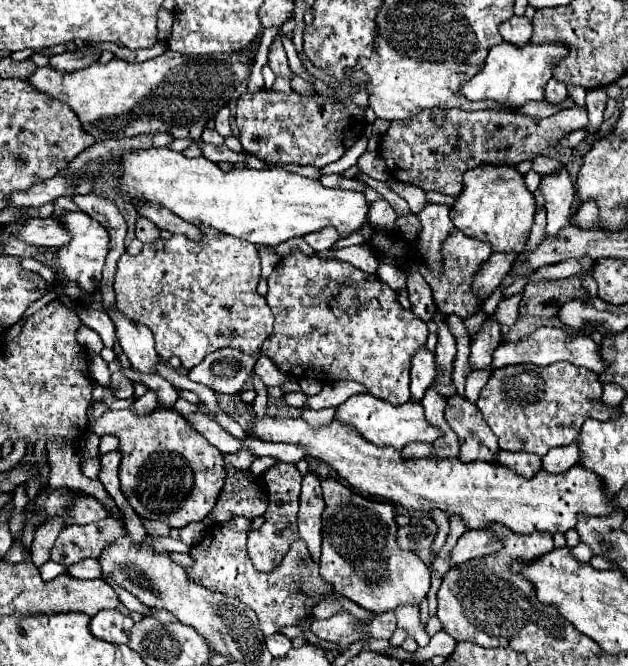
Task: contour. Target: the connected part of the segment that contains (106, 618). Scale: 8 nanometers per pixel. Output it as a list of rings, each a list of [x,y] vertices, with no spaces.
[[[102,610],[90,622],[90,630],[96,638],[114,642],[114,644],[128,644],[132,618],[120,614],[118,610]]]

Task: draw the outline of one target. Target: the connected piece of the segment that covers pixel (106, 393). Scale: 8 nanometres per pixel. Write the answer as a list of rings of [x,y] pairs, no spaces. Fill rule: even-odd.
[[[96,384],[92,400],[94,400],[94,402],[102,402],[108,410],[120,410],[120,408],[132,408],[132,404],[134,404],[134,400],[136,400],[136,398],[120,400],[120,398],[116,398],[116,396],[112,394],[112,390],[110,390],[110,388],[104,388],[104,386]]]

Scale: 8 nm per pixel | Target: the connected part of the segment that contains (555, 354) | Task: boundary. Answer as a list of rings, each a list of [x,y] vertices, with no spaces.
[[[538,328],[532,334],[520,338],[518,342],[502,342],[496,350],[494,350],[494,362],[492,368],[500,368],[500,366],[512,366],[512,364],[538,364],[538,366],[548,366],[554,362],[570,362],[576,366],[584,366],[596,374],[604,372],[606,360],[600,354],[600,344],[594,342],[590,336],[584,334],[566,334],[560,328]]]

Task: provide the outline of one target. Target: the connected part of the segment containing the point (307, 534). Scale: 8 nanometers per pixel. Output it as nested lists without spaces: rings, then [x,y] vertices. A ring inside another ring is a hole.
[[[310,472],[302,480],[300,494],[300,512],[298,512],[298,528],[300,538],[308,544],[310,556],[320,562],[320,514],[324,510],[320,480]]]

